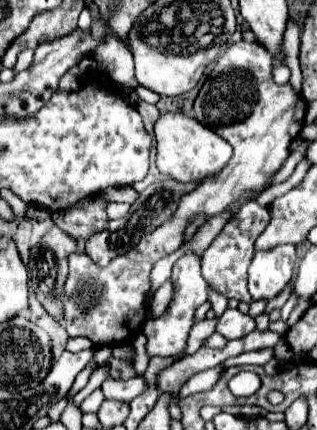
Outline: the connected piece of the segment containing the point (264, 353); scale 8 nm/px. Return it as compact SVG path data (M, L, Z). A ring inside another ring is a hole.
M261 349L258 351L250 351L242 353L242 355L238 355L236 357L232 357L232 359L226 359L224 363L222 363L222 367L224 369L228 369L230 365L265 365L270 359L274 357L274 353L272 353L272 349Z

